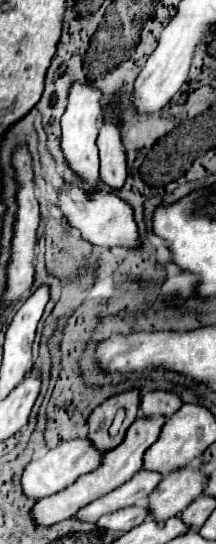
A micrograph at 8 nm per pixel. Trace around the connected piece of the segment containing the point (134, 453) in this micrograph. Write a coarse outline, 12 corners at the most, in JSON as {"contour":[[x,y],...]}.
{"contour":[[138,413],[124,443],[100,467],[32,505],[36,527],[50,527],[120,487],[142,469],[164,417]]}

